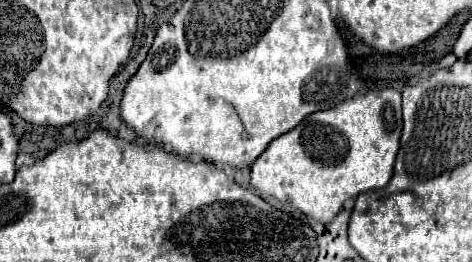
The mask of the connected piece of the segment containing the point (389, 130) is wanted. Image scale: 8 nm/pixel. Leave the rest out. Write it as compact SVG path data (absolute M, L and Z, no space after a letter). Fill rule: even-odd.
M373 89L327 111L309 115L293 131L271 141L251 167L251 185L263 195L271 195L283 203L291 203L317 221L331 221L339 213L339 209L343 209L343 203L347 199L355 199L359 193L381 189L389 183L389 179L393 177L395 155L399 151L401 129L401 93L395 89Z

